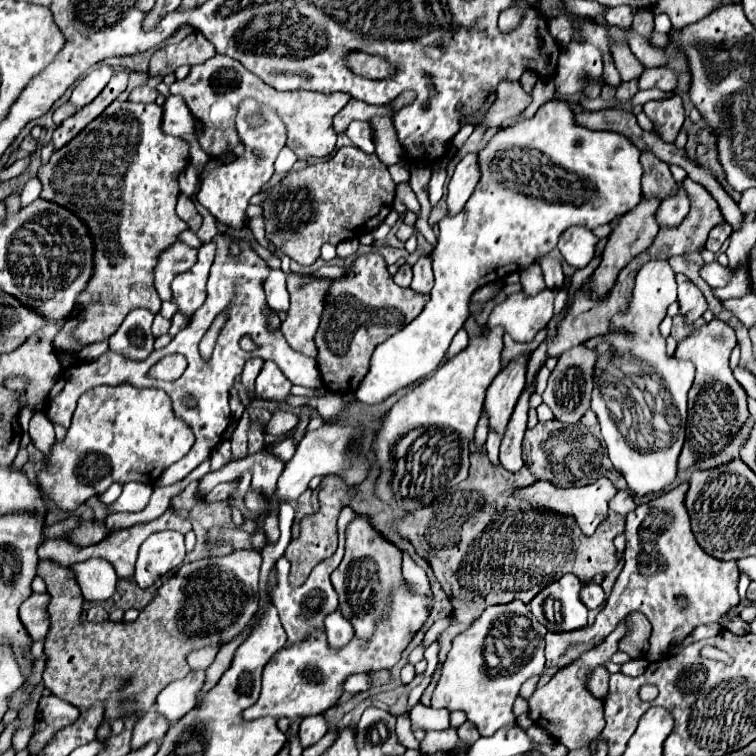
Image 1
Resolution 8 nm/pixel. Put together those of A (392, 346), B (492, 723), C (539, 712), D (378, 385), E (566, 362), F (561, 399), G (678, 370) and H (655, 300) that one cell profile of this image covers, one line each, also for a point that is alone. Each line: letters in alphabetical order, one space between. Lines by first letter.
A D
B
C
E F
G H

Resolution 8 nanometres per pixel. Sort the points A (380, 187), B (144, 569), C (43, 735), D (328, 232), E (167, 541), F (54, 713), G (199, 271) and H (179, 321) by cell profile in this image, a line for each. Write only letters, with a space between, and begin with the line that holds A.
A D
B E
C F
G
H

